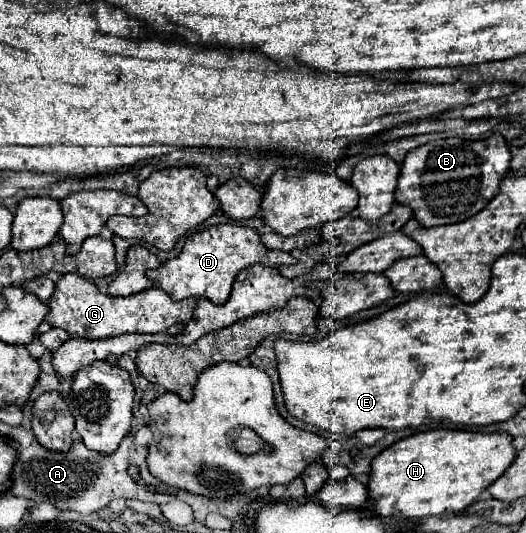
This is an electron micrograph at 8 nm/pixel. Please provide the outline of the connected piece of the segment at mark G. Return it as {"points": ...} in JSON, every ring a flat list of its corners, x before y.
{"points":[[69,273,55,283,55,293,47,305,49,313,45,321,53,327,65,329,71,337,107,339,123,333,163,333,173,325,185,325,193,317,197,299,173,301,159,287,151,287,129,297,111,297,101,293,95,283,89,283,81,275]]}

